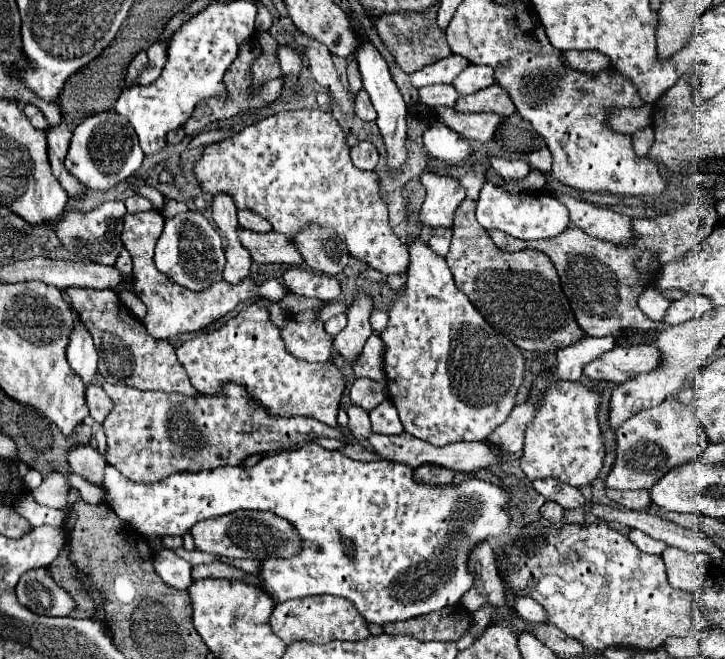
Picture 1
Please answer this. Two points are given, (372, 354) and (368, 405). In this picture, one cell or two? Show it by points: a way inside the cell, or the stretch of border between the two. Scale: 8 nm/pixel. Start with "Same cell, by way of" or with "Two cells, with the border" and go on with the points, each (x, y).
Two cells, with the border (354, 378), (367, 378), (368, 380), (386, 382)

